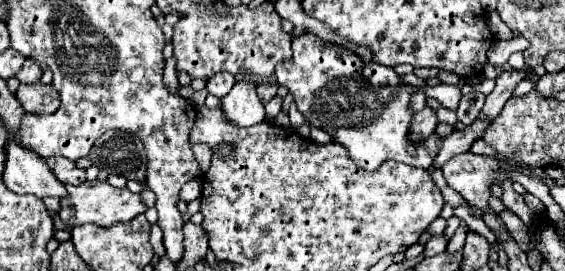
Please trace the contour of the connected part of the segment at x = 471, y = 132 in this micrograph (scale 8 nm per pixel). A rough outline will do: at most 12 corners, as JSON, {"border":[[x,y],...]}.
{"border":[[489,120],[473,122],[463,132],[441,136],[439,156],[429,170],[441,168],[455,154],[467,152],[483,136]]}

